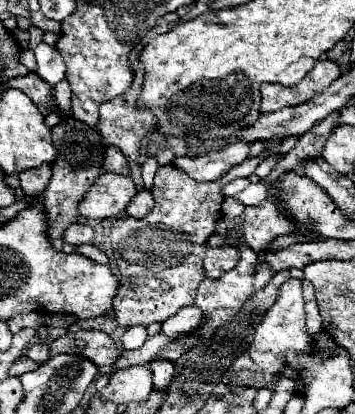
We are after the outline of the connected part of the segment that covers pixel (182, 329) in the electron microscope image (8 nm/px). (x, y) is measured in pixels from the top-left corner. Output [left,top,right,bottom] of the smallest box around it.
[161,305,203,339]

